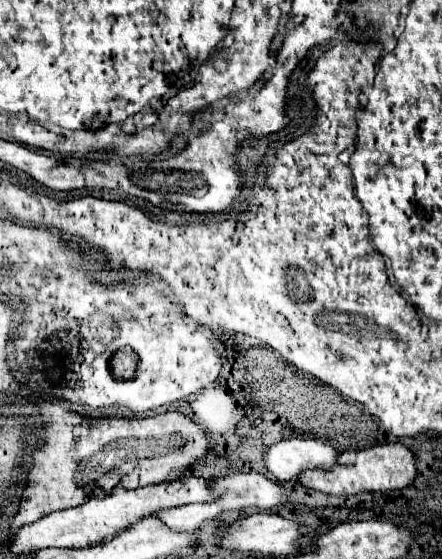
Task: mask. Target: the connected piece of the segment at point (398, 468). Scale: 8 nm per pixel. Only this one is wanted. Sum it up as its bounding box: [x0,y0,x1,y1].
[298,443,418,495]

